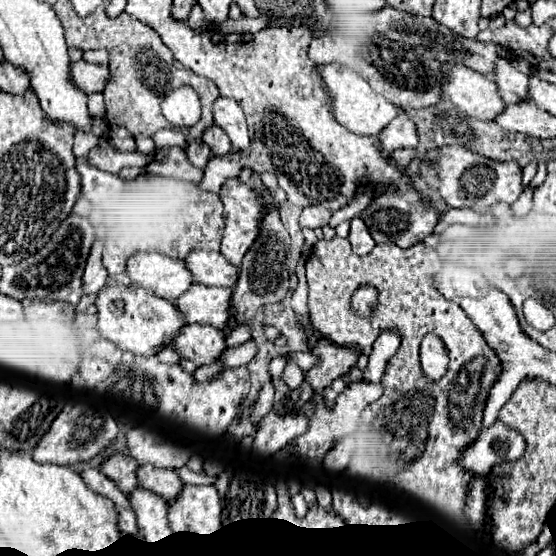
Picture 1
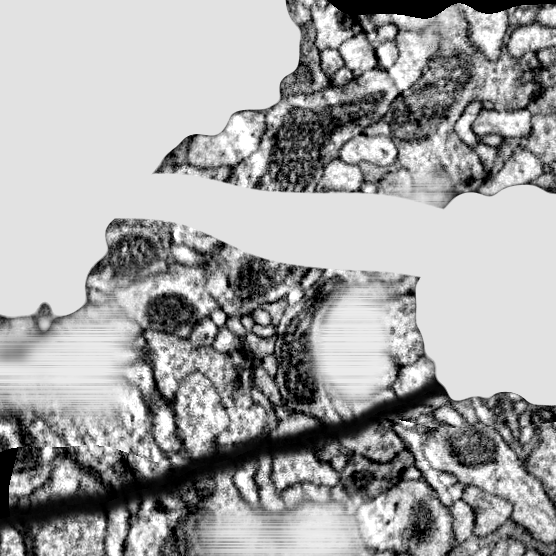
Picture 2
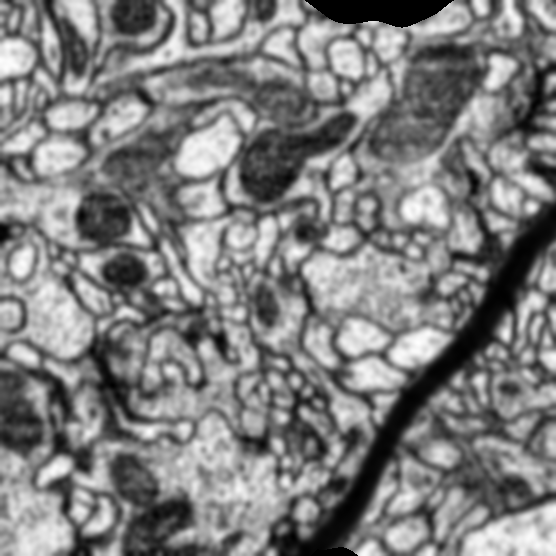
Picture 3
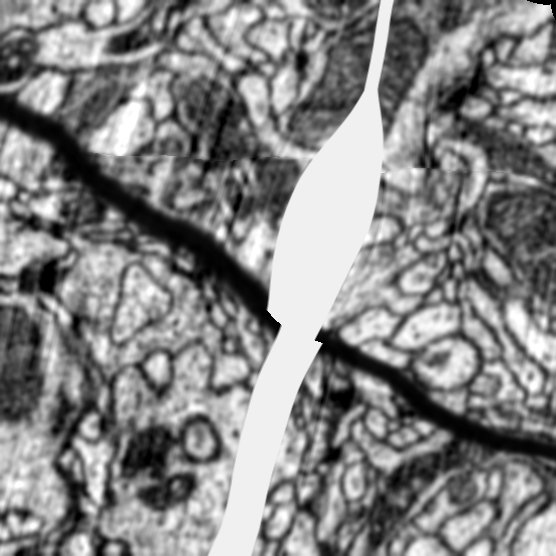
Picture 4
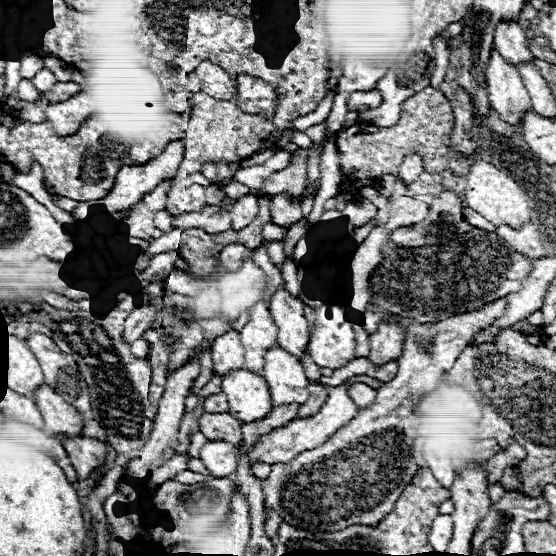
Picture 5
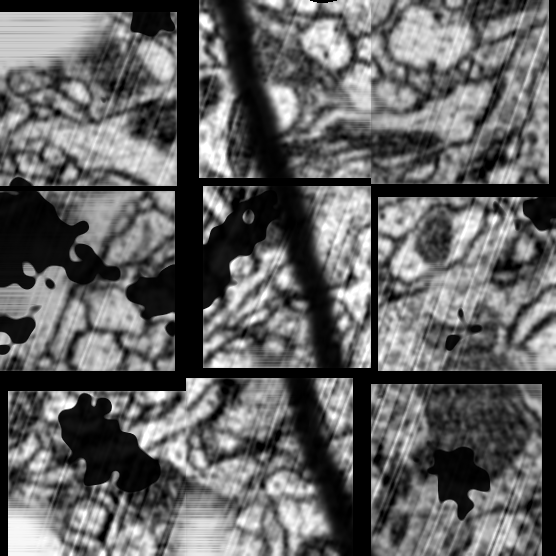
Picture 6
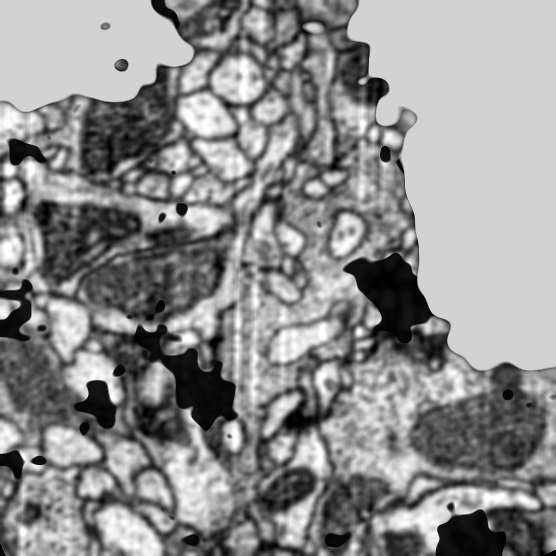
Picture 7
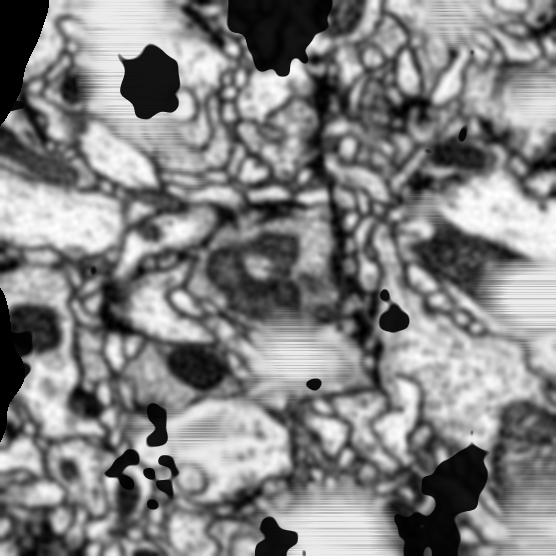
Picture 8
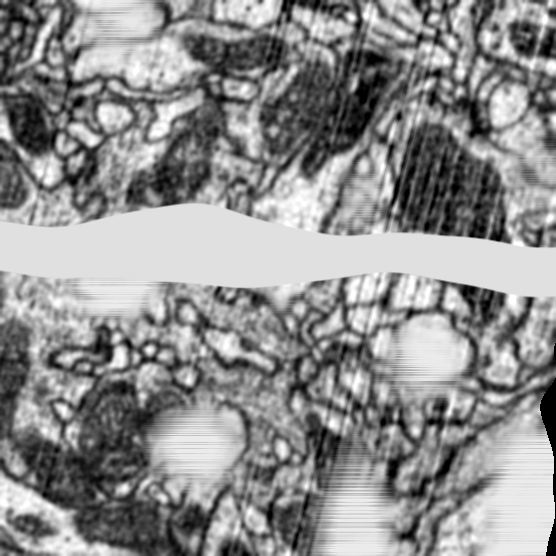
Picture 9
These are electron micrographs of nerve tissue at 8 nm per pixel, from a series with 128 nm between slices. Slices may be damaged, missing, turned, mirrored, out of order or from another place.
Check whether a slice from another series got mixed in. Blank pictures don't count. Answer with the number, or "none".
8

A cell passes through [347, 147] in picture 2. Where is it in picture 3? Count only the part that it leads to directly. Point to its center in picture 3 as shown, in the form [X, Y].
[345, 173]

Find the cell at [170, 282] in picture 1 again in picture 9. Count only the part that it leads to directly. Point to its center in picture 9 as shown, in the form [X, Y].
[415, 289]

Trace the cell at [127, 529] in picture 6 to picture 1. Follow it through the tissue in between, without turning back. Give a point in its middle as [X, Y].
[166, 483]

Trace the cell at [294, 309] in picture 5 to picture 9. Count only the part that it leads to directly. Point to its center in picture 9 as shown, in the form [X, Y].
[371, 283]

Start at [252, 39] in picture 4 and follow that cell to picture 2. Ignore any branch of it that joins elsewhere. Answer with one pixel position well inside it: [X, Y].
[358, 54]

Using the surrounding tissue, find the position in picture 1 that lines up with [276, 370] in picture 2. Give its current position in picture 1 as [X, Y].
[291, 265]

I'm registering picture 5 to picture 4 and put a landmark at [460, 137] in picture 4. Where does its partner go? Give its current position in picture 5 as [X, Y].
[453, 462]

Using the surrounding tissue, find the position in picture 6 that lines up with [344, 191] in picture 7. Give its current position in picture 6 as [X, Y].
[236, 390]

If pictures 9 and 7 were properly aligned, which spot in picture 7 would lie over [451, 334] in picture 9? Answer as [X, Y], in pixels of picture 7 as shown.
[212, 54]

